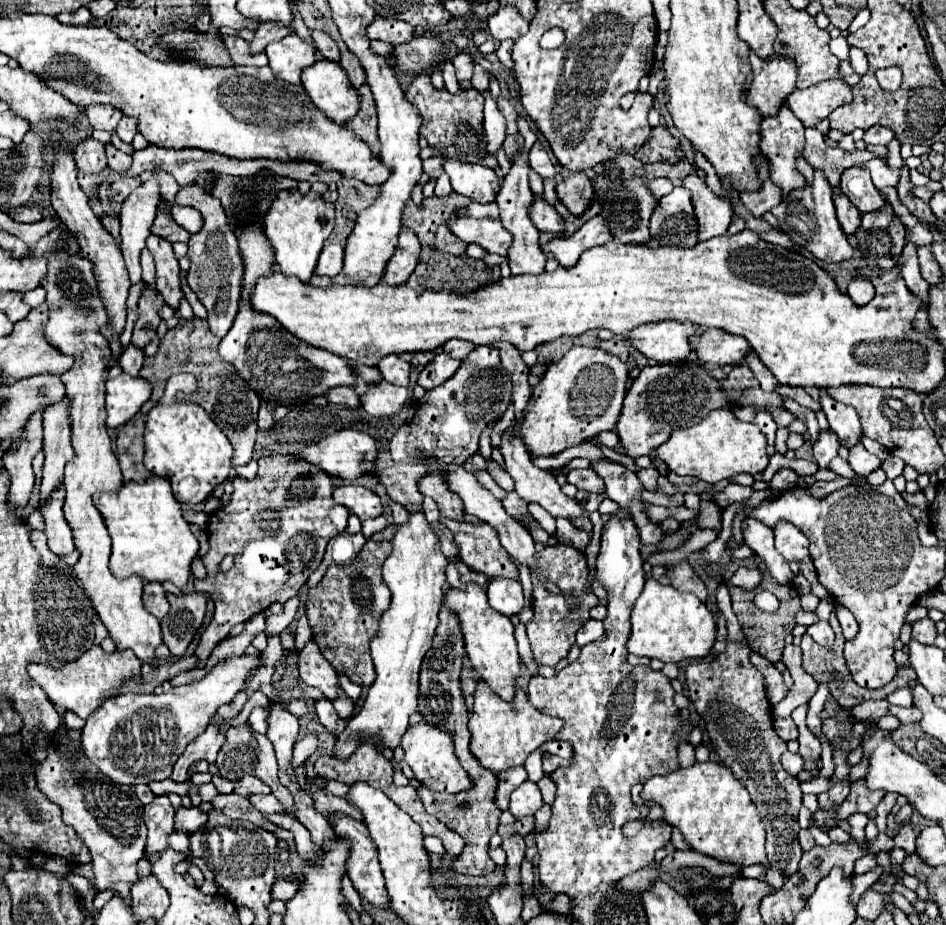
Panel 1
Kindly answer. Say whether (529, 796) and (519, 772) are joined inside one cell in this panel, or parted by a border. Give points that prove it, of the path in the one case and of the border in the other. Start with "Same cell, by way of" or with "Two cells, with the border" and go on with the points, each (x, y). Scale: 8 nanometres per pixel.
Two cells, with the border (508, 809), (511, 794), (519, 786), (521, 786), (523, 782), (526, 782), (528, 780)

